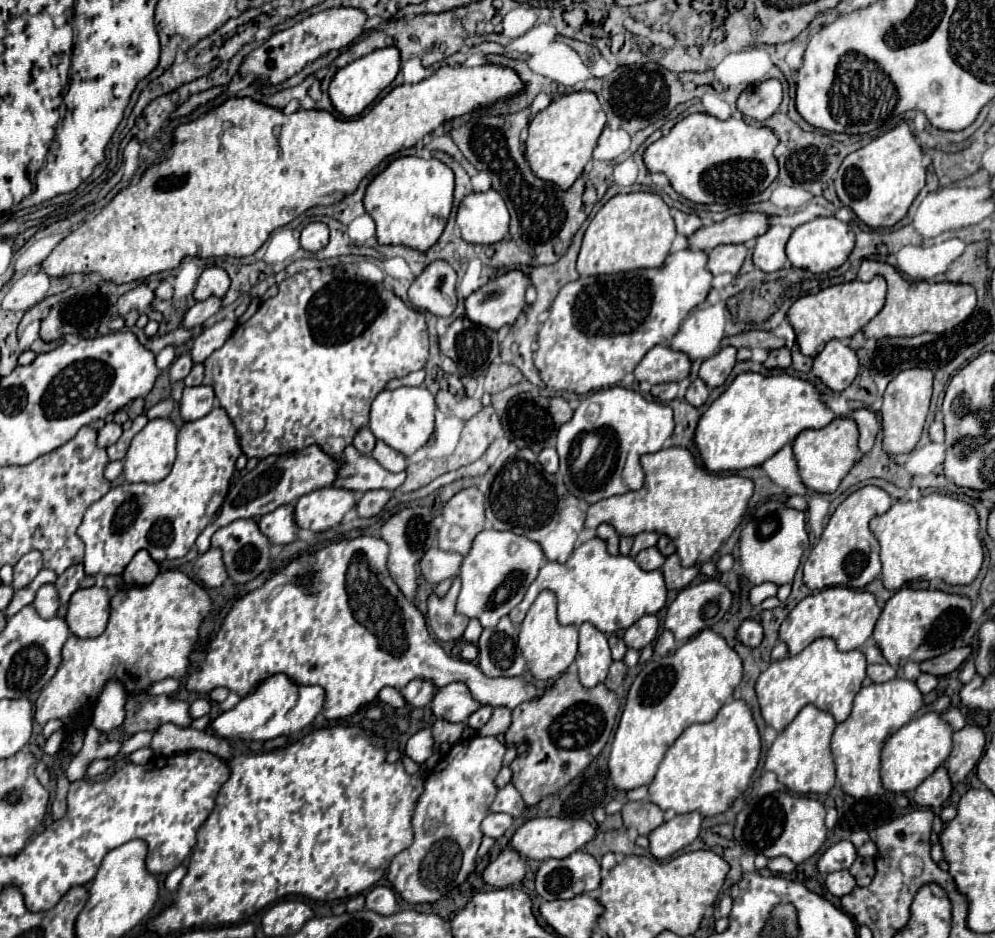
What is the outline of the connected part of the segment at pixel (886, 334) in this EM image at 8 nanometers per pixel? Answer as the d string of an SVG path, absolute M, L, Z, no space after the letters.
M864 260L858 270L858 278L874 278L874 276L882 276L886 280L888 296L882 312L864 326L862 332L866 338L876 340L902 338L902 336L918 336L924 332L942 334L964 322L976 308L976 292L970 284L950 284L950 282L930 284L924 280L908 282L890 264L878 260Z

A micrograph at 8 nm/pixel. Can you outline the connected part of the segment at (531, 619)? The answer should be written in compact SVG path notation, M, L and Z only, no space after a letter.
M542 590L532 608L528 610L522 630L518 636L518 649L520 649L530 674L536 680L554 680L574 662L578 648L578 628L576 626L562 626L556 620L556 596L552 590Z

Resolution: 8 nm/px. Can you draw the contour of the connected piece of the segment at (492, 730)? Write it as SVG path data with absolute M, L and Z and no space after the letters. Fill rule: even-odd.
M496 706L492 712L492 718L488 720L488 724L478 732L482 736L498 736L504 734L510 728L510 708L506 706Z

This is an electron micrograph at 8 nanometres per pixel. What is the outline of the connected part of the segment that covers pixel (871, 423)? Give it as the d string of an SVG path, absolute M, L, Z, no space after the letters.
M854 410L854 412L850 412L850 418L858 424L858 430L860 430L860 450L864 454L870 452L874 446L874 438L880 430L876 414L870 410Z

